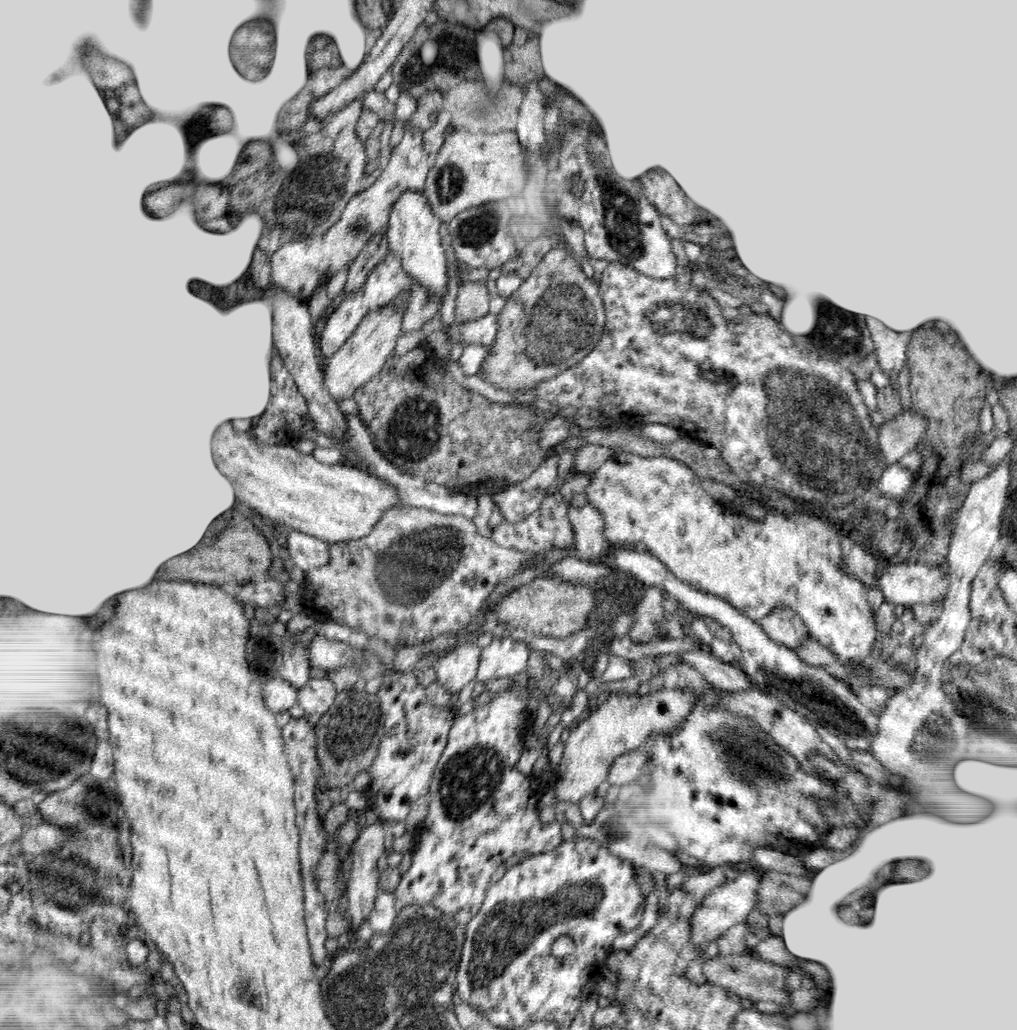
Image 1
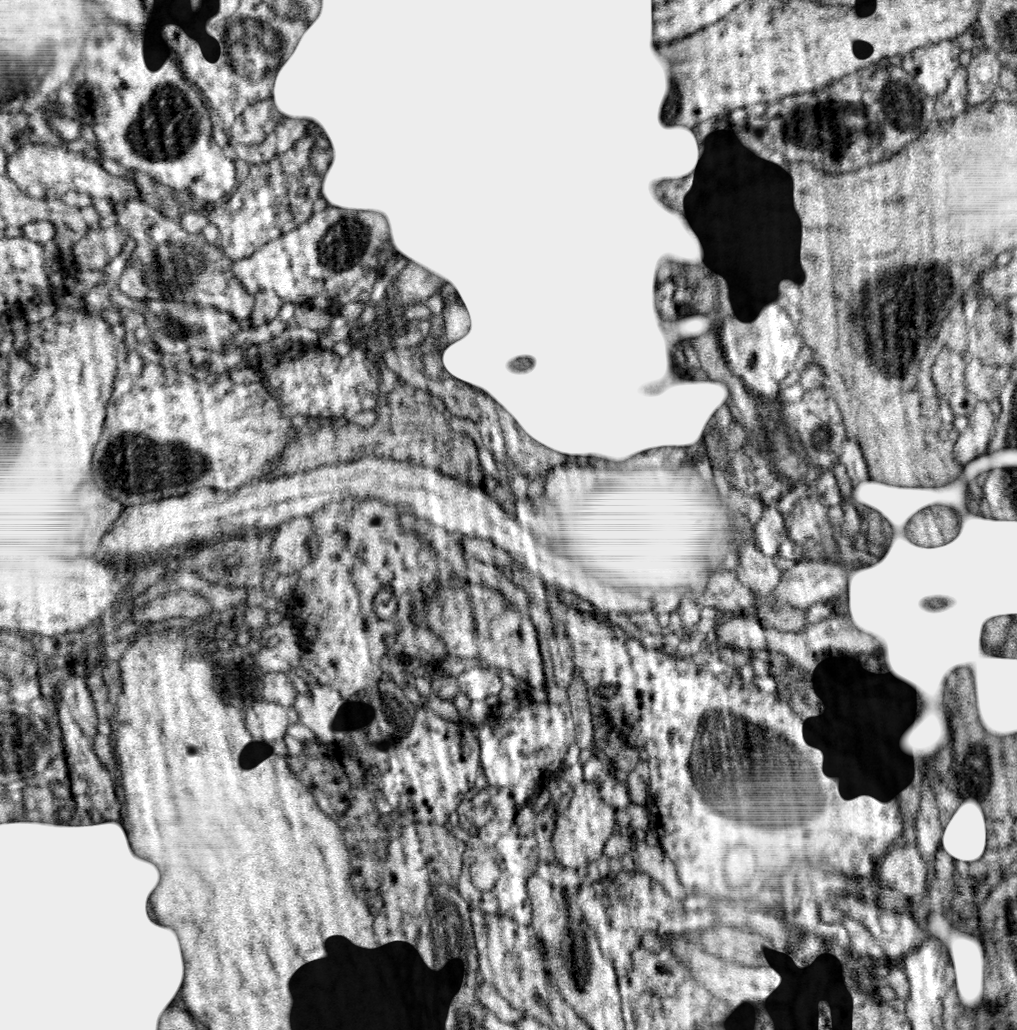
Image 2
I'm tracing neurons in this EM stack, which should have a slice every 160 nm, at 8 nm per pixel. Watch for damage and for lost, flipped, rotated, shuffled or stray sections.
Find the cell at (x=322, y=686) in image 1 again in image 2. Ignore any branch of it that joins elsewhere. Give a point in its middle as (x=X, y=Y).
(x=322, y=710)

